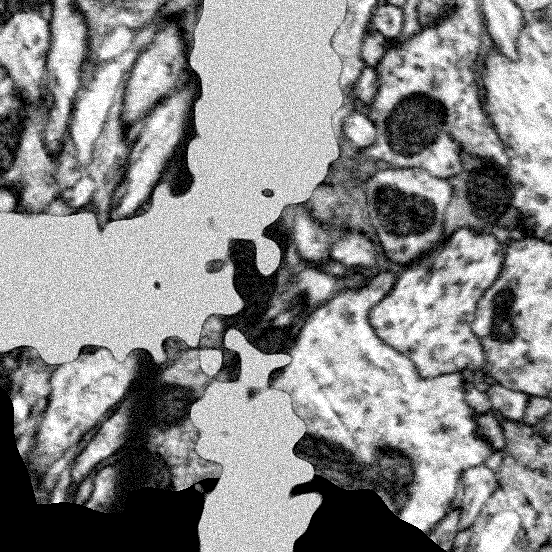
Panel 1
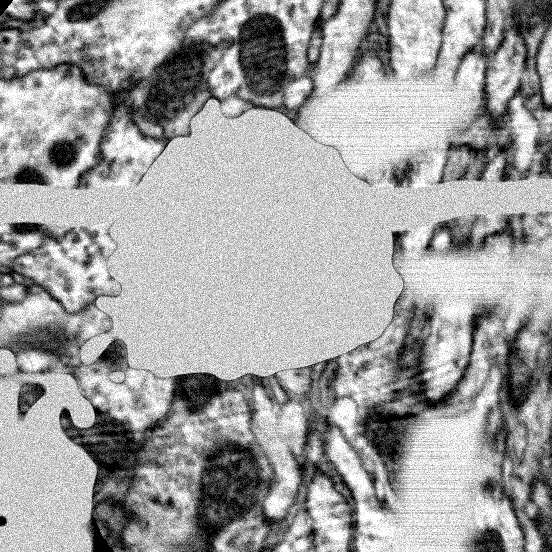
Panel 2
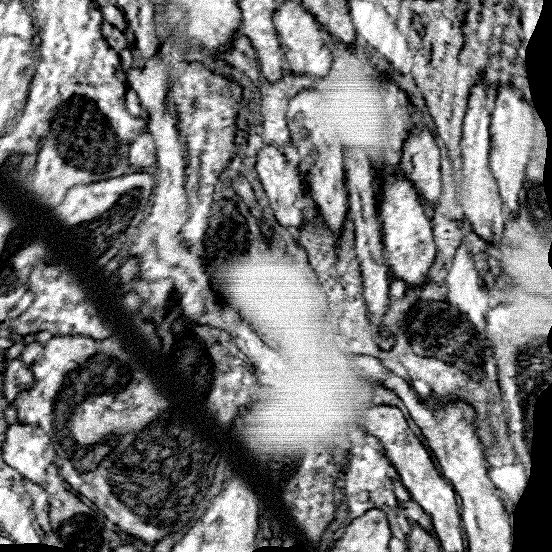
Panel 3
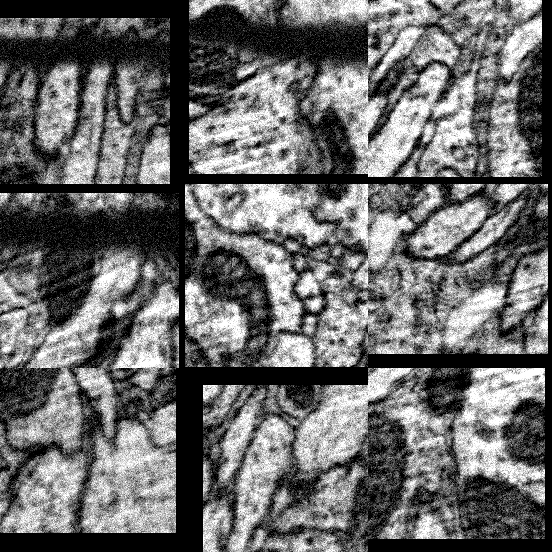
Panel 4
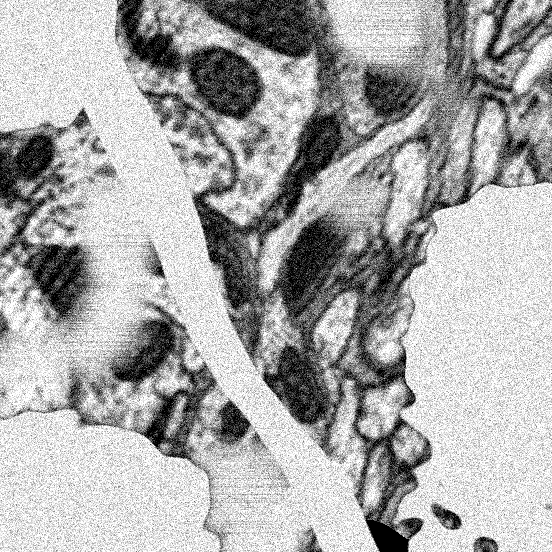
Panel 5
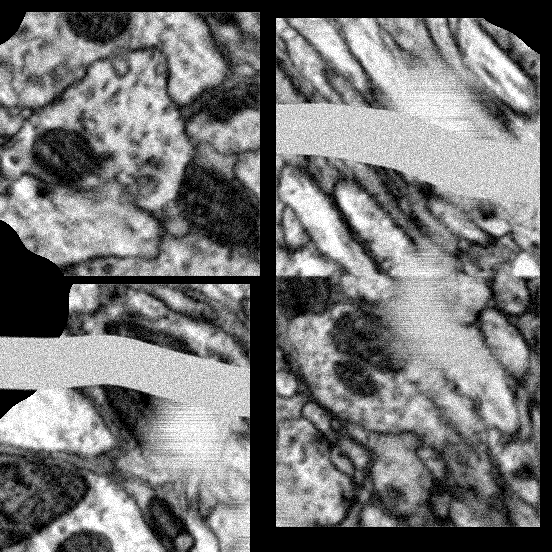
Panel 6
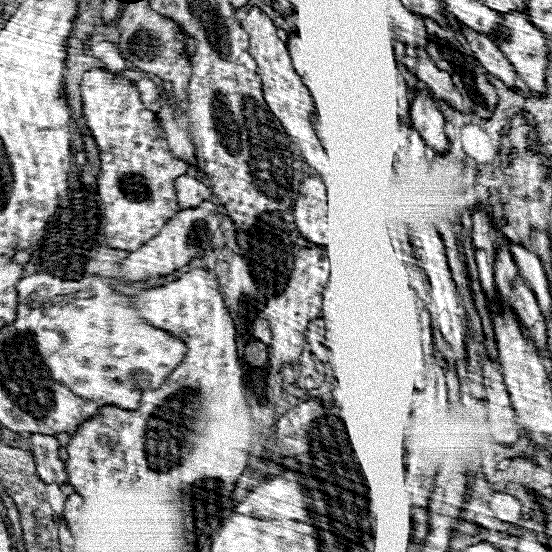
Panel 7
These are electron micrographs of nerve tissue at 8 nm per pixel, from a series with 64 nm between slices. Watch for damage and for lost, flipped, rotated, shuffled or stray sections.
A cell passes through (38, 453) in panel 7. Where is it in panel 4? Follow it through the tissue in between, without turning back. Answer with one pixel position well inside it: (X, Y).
(309, 293)

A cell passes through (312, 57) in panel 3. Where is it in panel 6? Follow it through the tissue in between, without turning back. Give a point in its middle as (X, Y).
(461, 284)

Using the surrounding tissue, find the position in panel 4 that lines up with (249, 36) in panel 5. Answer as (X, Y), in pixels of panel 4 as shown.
(508, 485)

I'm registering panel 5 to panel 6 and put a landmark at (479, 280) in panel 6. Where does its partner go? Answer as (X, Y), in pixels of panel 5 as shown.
(405, 393)

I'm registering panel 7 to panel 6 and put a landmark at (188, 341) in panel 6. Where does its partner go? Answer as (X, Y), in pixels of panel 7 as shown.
(413, 478)

